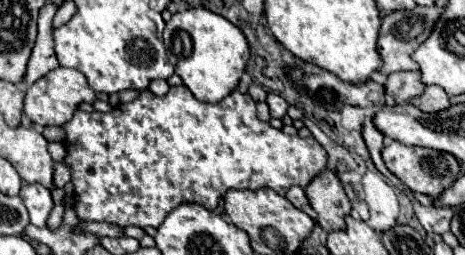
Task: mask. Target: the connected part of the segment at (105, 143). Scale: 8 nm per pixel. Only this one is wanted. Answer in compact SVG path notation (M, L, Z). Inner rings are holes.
M175 86L161 98L145 90L133 102L121 104L111 112L77 110L63 128L67 132L67 158L63 162L71 166L73 172L77 216L81 220L109 222L121 228L157 228L179 202L193 200L213 210L231 188L259 190L267 186L277 194L285 194L291 186L305 188L327 164L327 154L313 136L289 136L269 122L261 122L255 112L255 100L237 90L219 104L197 100L187 86Z

